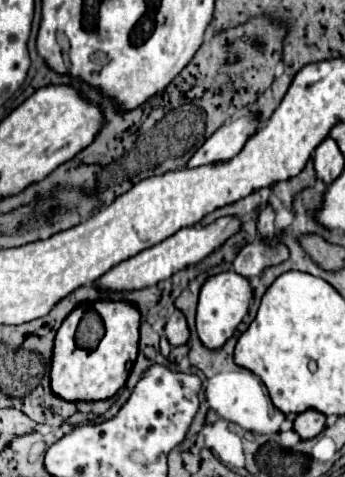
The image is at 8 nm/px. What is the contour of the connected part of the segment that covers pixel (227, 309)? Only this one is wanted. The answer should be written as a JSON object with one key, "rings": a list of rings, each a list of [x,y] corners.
{"rings":[[[232,270],[206,278],[206,282],[200,288],[200,300],[198,300],[198,312],[196,312],[196,330],[202,344],[206,344],[208,348],[220,348],[246,316],[250,300],[252,300],[252,286],[248,278]]]}

